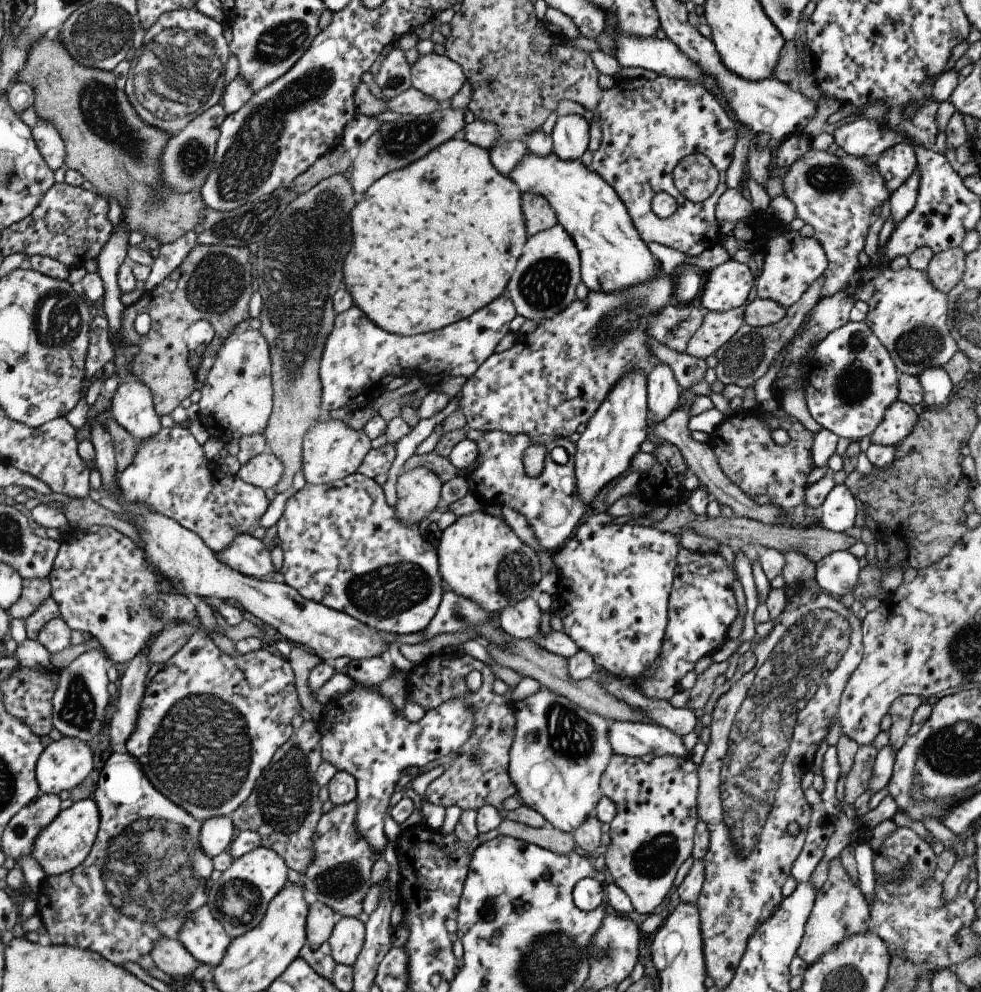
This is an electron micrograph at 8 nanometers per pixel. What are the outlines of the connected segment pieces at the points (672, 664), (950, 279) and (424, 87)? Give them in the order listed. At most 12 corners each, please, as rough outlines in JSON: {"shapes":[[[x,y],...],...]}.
{"shapes":[[[681,547],[659,654],[630,680],[668,701],[727,638],[736,574]],[[961,247],[933,254],[923,272],[935,290],[959,282]],[[431,51],[410,64],[411,87],[449,101],[466,80]]]}

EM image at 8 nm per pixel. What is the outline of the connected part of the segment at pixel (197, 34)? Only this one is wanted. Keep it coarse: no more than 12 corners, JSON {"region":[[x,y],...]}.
{"region":[[197,9],[144,30],[124,81],[175,133],[220,102],[230,50]]}

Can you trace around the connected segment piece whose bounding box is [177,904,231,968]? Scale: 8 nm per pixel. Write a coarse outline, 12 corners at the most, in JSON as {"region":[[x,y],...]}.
{"region":[[206,904],[184,920],[177,939],[211,968],[231,940]]}

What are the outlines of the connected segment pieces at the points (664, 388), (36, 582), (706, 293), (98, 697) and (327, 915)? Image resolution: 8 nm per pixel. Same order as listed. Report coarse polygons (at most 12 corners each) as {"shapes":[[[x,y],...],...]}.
{"shapes":[[[658,362],[646,378],[646,409],[660,423],[678,408],[671,369]],[[48,577],[25,579],[21,596],[9,606],[24,620],[50,596]],[[731,257],[702,274],[695,303],[739,308],[755,279]],[[91,649],[59,670],[52,726],[84,743],[102,728],[112,661]],[[319,901],[308,904],[306,943],[313,949],[329,938],[341,917]]]}

